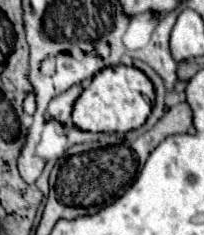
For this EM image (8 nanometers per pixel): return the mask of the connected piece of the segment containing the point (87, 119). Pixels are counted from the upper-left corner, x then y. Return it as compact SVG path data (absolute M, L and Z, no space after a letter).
M118 65L114 69L102 69L92 77L88 87L82 91L74 103L74 123L82 131L108 131L108 133L126 133L138 129L146 123L156 101L156 91L152 81L136 67Z

